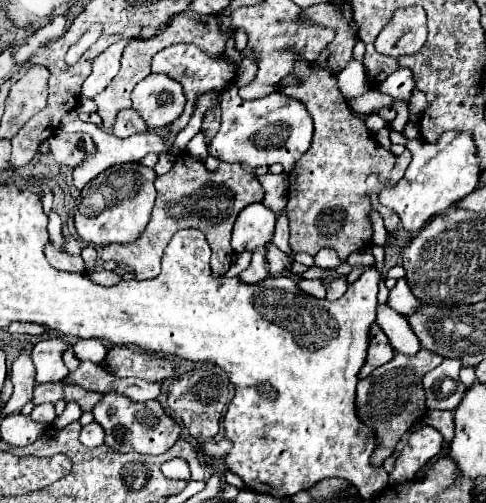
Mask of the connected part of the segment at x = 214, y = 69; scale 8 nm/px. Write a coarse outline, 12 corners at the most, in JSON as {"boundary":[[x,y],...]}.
{"boundary":[[175,44],[153,56],[151,70],[183,84],[185,112],[169,126],[183,130],[197,96],[233,82],[227,60]]}

